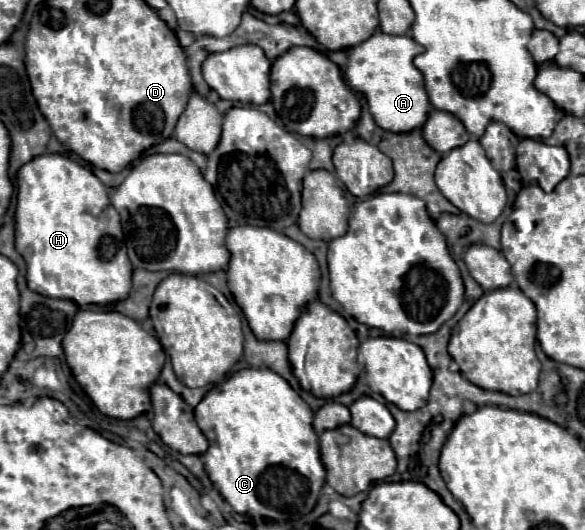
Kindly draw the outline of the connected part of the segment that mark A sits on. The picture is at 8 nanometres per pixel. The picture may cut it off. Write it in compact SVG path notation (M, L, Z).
M374 32L366 42L348 50L346 84L366 96L374 122L388 132L412 132L426 124L430 100L424 88L424 76L414 66L414 58L422 52L424 48L414 38L390 36L384 32Z

